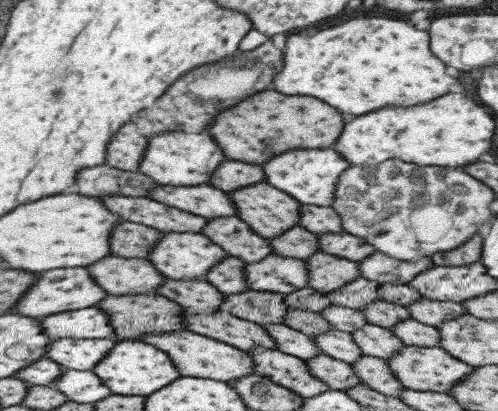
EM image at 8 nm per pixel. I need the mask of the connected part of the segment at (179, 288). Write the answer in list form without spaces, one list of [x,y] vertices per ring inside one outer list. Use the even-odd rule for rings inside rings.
[[[165,279],[162,284],[159,285],[155,294],[163,296],[168,300],[173,300],[176,304],[179,304],[182,308],[182,314],[184,315],[197,315],[197,314],[212,314],[219,310],[224,295],[218,292],[218,289],[209,282],[202,280],[171,280]]]

